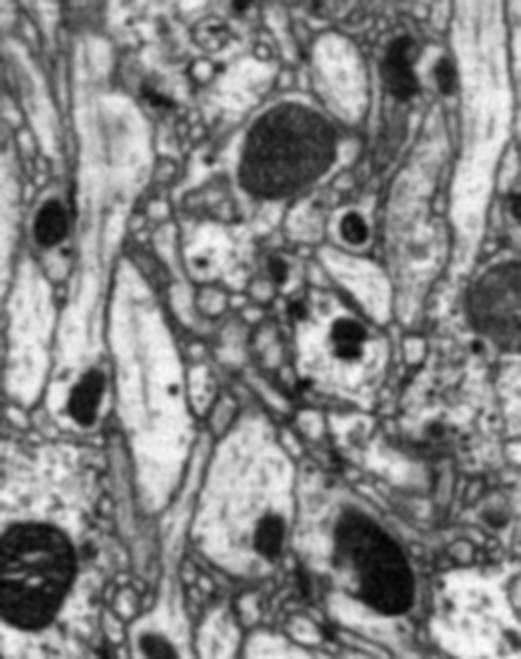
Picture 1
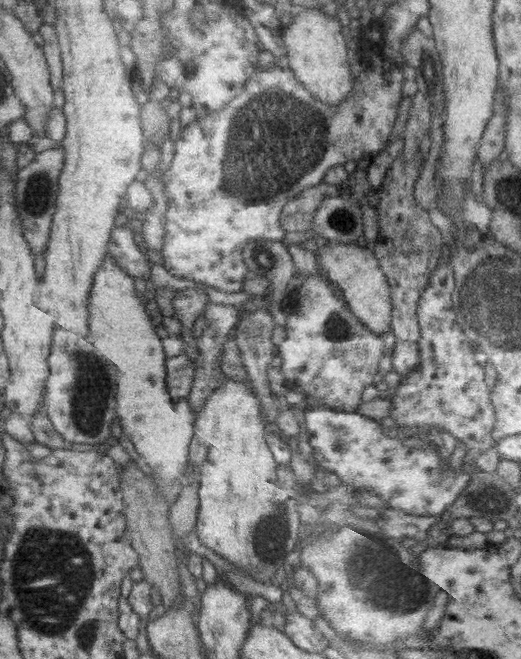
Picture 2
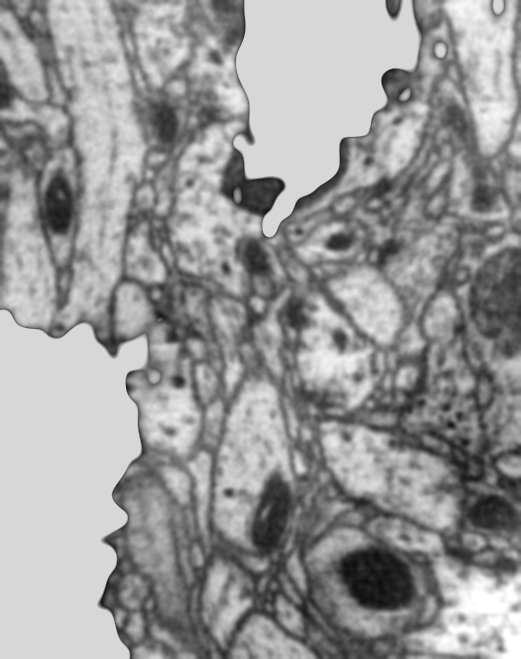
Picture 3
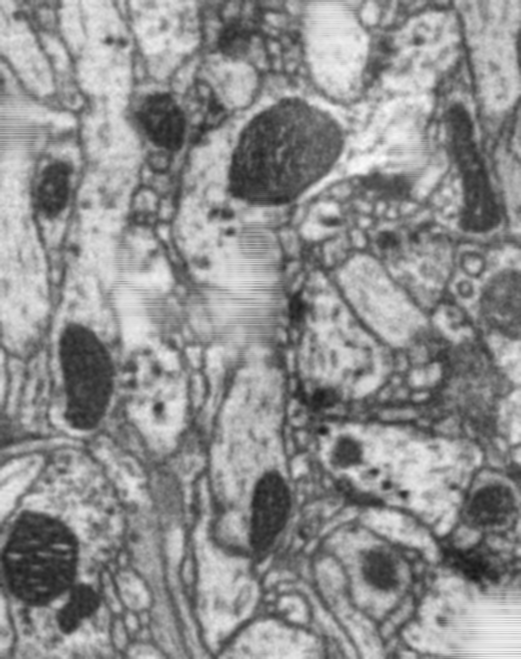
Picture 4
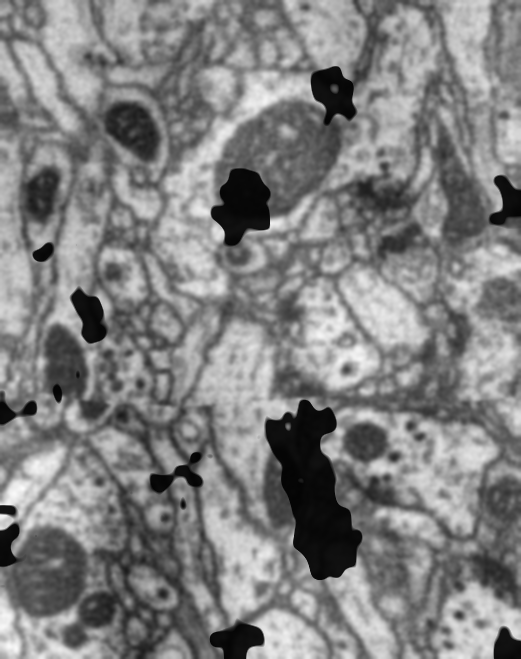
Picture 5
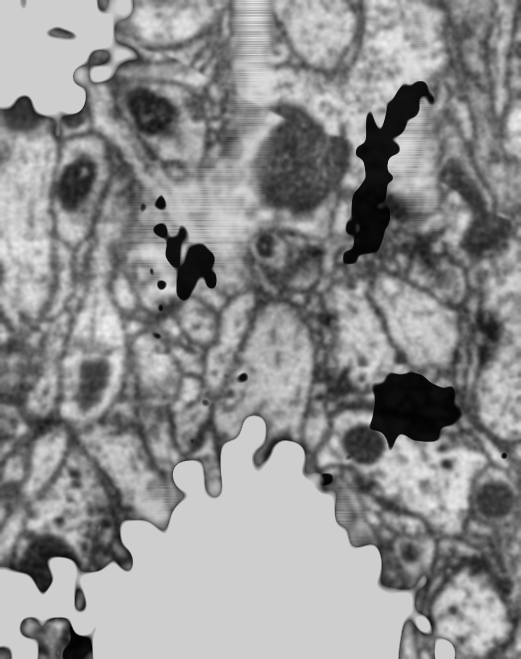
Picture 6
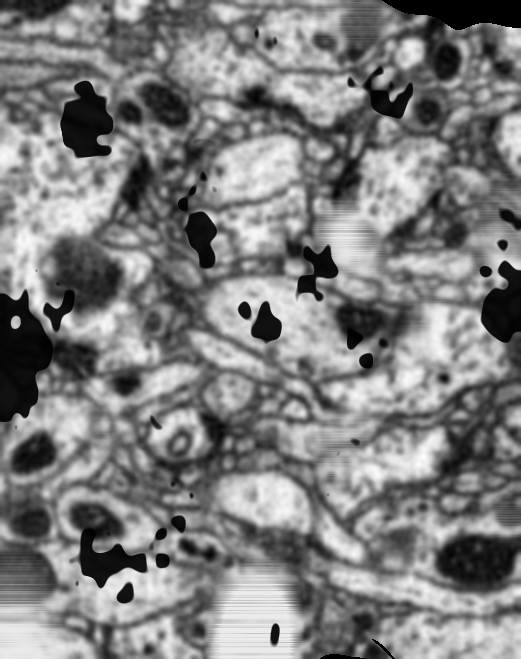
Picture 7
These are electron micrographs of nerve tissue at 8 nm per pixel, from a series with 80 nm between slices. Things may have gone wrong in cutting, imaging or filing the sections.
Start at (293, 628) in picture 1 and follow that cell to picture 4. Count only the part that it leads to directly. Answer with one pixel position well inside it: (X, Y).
(292, 607)

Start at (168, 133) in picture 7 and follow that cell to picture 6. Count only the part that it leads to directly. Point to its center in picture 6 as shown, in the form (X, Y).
(475, 217)

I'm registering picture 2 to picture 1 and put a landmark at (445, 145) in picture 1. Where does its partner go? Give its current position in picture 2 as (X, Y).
(428, 126)

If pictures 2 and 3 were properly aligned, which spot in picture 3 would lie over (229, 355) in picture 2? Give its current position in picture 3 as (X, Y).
(251, 363)

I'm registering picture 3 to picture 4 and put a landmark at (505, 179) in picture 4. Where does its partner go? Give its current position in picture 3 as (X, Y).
(508, 174)

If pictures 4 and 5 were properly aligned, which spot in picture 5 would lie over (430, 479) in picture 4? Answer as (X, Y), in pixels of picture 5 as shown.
(446, 473)

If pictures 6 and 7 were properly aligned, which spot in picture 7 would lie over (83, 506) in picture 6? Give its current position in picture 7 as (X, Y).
(405, 519)

